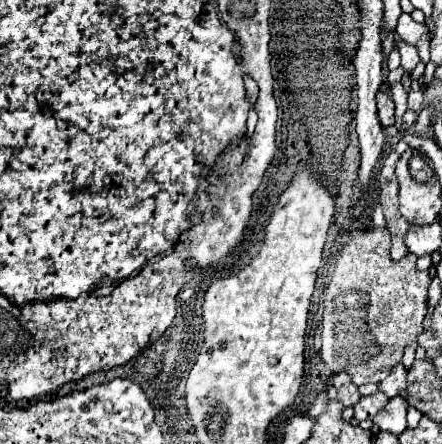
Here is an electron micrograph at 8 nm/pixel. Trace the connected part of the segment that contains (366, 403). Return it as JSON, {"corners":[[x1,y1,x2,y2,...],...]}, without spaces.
{"corners":[[377,391,375,395,369,397,361,397,361,401,355,405,355,419,363,421,363,419,373,419,373,415,377,415,377,411,381,411,381,407,385,407,385,403,389,401,389,397,381,391]]}

